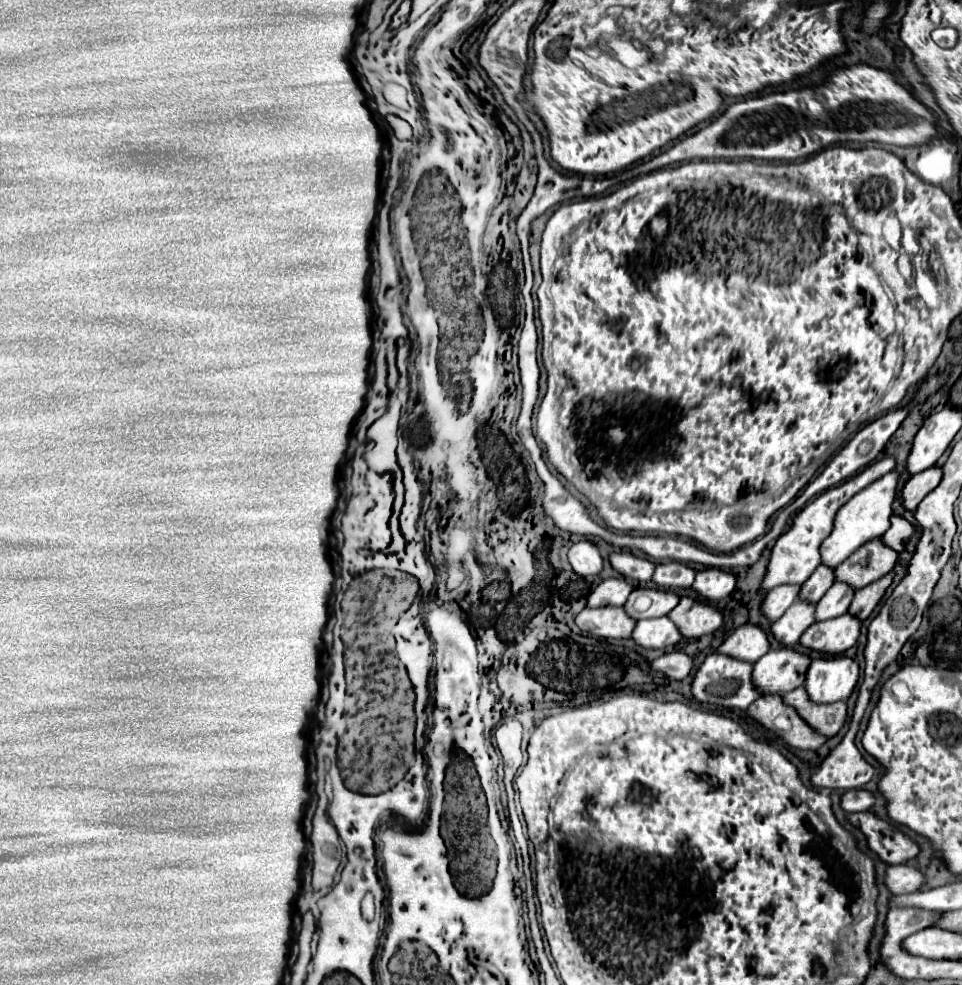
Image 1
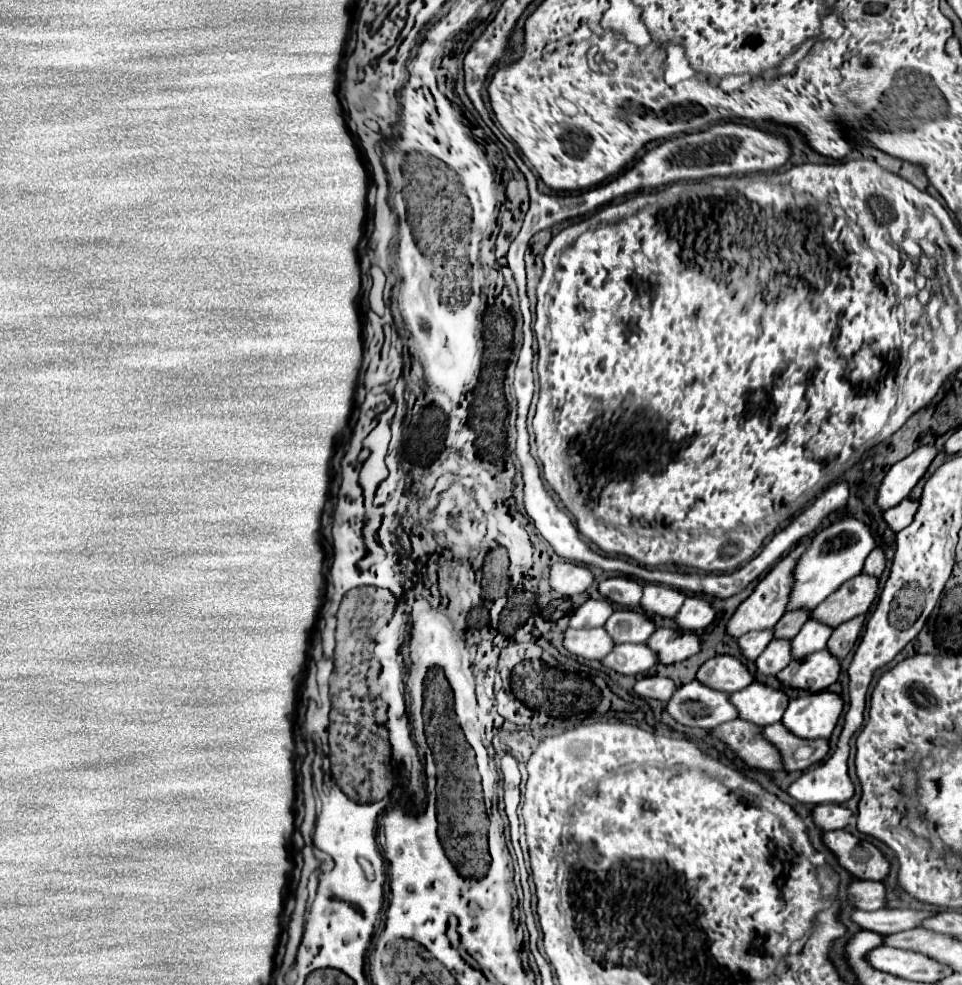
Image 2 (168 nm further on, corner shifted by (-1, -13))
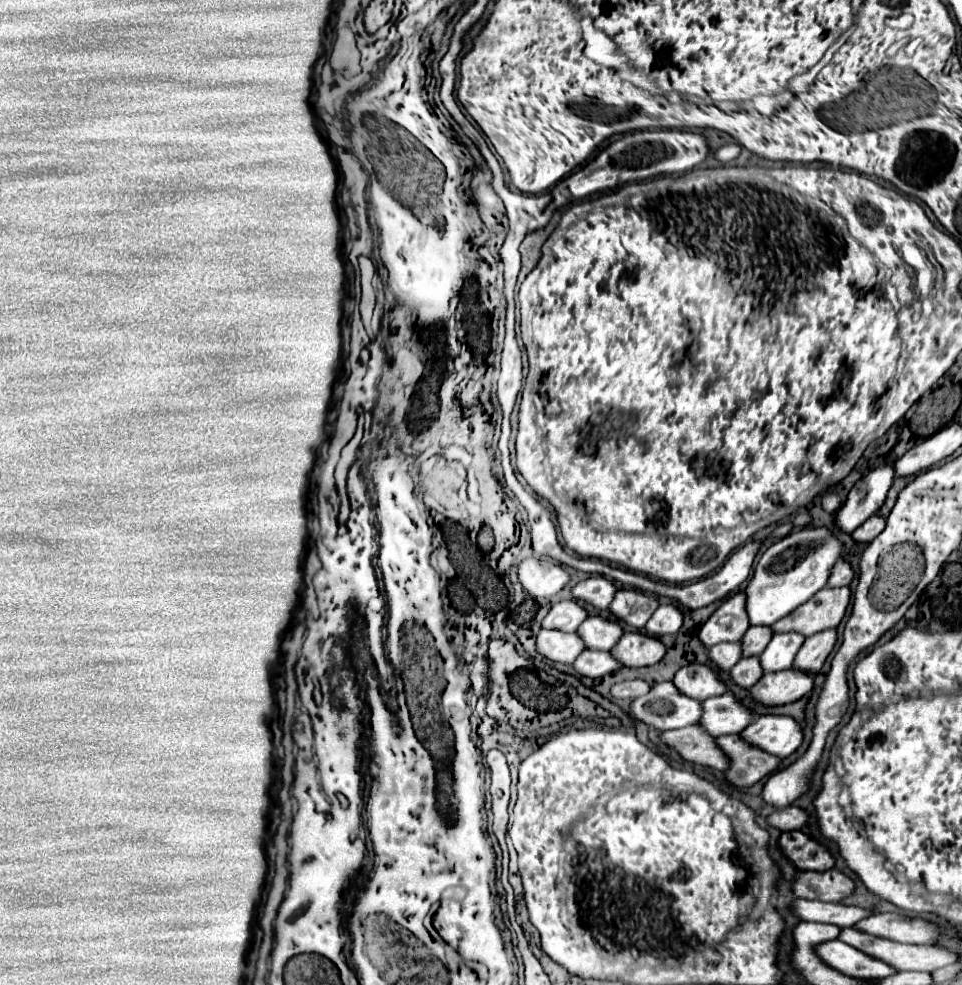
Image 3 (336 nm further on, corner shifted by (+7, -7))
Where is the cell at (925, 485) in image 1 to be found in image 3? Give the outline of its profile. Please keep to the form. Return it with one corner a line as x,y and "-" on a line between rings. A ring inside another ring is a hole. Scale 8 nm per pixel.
877,513
877,515
869,517
861,527
855,529
853,539
859,541
859,543
869,543
869,541
873,541
885,529
885,525
887,525
887,517

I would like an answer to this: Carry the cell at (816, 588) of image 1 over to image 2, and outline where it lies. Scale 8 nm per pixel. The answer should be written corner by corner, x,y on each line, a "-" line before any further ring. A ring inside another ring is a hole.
803,609
785,613
773,627
773,639
787,639
787,641
793,639
807,619
809,619
809,611
803,611

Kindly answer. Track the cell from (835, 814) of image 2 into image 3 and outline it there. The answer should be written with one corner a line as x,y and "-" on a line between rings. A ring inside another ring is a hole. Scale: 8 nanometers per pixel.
789,805
781,811
775,811
771,817
769,817
769,823
779,827
781,831
793,831
793,829
803,829
809,821
809,813
801,807
795,807
795,805

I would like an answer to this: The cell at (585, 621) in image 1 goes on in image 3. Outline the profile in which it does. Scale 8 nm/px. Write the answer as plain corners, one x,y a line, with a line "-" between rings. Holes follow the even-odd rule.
541,629
537,633
537,649
553,663
573,663
585,651
585,643
577,633

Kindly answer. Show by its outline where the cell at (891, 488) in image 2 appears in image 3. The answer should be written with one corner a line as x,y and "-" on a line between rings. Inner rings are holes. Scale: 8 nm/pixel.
881,465
863,475
863,479
859,479
851,489
841,511
837,511
835,525
845,533
853,533
861,523
865,523
871,515
875,515
883,507
887,493
893,485
893,479
895,479
893,465

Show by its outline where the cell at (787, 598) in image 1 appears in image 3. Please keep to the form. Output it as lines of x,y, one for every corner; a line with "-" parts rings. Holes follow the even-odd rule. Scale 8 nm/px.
741,641
719,643
719,645
709,649
709,659
713,661
713,665
717,669
723,669
723,671
729,671
741,657
743,657
743,645
741,645

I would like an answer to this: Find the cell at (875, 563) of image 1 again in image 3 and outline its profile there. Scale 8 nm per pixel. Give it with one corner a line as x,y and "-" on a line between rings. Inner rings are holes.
825,587
813,601
807,601
805,605
797,607
797,613
789,613
789,617
783,617
773,625
775,633
785,631
797,631
805,637
815,635
819,631
837,627
841,619
845,617
845,611
851,601
851,589
849,587

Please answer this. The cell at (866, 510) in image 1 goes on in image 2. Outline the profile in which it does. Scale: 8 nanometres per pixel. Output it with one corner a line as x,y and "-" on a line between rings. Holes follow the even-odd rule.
839,519
827,527
821,527
813,535
811,545
797,559
797,567
793,567
793,591
789,593
787,613
797,609
815,609
845,581
861,573
865,557
873,549
875,549
875,539
863,521

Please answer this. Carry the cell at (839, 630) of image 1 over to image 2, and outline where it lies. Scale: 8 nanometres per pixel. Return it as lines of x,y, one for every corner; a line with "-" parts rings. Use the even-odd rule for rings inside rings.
827,649
807,655
801,661
791,661
777,679
781,685
791,689
801,689
807,693
821,693
833,685
839,677
839,659
835,659

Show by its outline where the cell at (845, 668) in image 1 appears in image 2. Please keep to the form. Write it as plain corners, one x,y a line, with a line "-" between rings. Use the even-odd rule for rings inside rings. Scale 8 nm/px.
805,693
789,703
781,723
799,739
827,739
841,715
841,709
843,701
835,693

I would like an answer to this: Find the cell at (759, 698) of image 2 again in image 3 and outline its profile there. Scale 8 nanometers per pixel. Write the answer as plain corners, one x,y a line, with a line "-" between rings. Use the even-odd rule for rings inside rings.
727,691
719,697
711,697
705,701
705,717
701,719
701,725
713,737
719,737
725,733
741,733
753,721
753,709
743,705
731,691

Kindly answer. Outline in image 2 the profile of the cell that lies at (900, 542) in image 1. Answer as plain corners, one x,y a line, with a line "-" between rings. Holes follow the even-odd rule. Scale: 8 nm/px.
877,547
877,549
873,549
873,551
867,555
867,559
865,559
865,567
863,567
861,573
879,577
879,575
883,573
883,569
885,569
885,555
883,555
883,549

